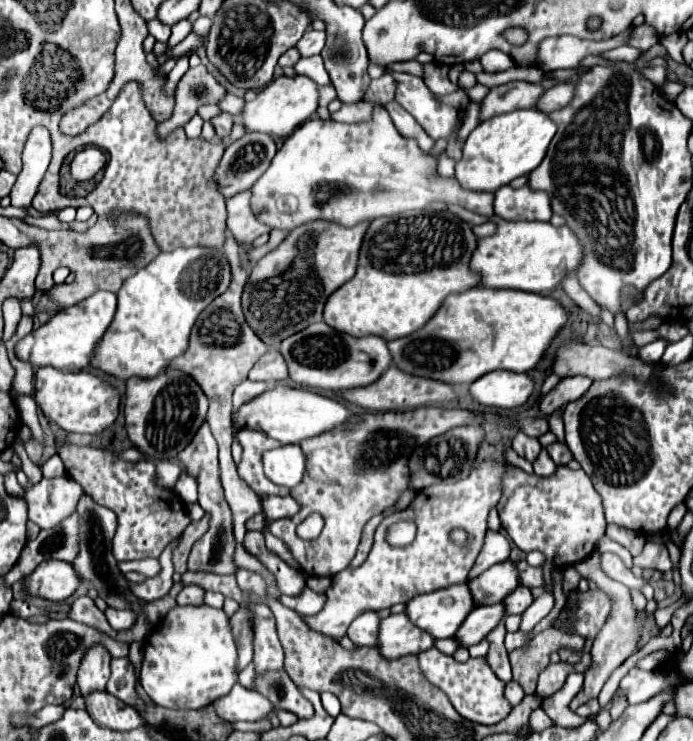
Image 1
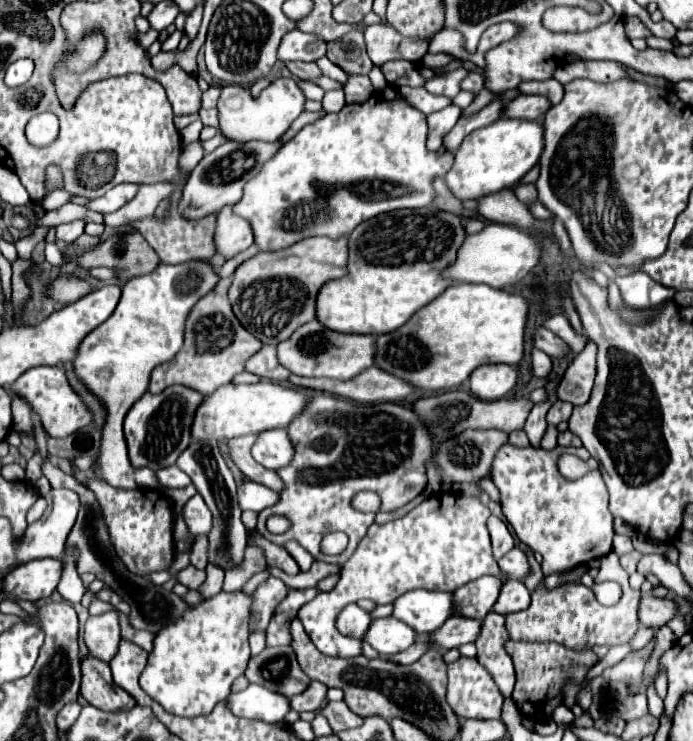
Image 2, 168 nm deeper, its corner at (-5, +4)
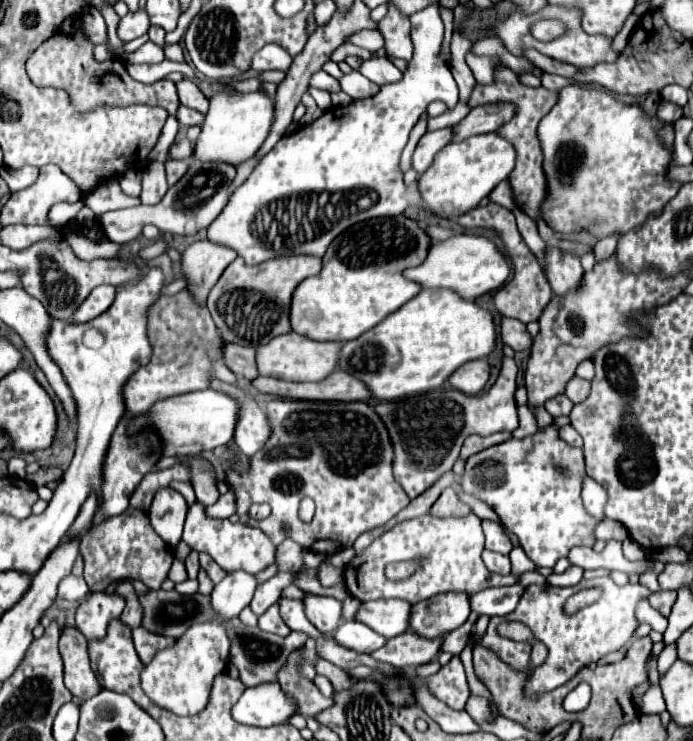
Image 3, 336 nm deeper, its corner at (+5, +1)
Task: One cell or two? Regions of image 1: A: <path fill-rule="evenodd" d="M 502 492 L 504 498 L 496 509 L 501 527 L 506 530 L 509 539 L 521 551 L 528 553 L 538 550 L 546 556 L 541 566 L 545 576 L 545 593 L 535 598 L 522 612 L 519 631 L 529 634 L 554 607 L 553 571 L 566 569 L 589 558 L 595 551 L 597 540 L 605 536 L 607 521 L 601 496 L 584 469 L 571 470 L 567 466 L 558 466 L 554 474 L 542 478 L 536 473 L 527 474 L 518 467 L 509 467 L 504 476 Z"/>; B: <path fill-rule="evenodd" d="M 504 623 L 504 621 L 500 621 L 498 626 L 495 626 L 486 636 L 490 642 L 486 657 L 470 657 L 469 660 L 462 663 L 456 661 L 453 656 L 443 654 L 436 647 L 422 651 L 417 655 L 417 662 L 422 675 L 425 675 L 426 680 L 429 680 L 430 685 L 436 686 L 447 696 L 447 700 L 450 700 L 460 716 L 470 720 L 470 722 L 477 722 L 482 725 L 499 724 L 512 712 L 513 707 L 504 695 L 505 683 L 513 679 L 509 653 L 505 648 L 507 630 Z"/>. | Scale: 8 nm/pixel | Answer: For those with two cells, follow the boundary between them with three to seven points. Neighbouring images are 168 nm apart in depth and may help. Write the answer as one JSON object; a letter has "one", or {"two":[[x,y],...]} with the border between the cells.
{"A":"one","B":{"two":[[485,657],[493,673],[504,683]]}}

